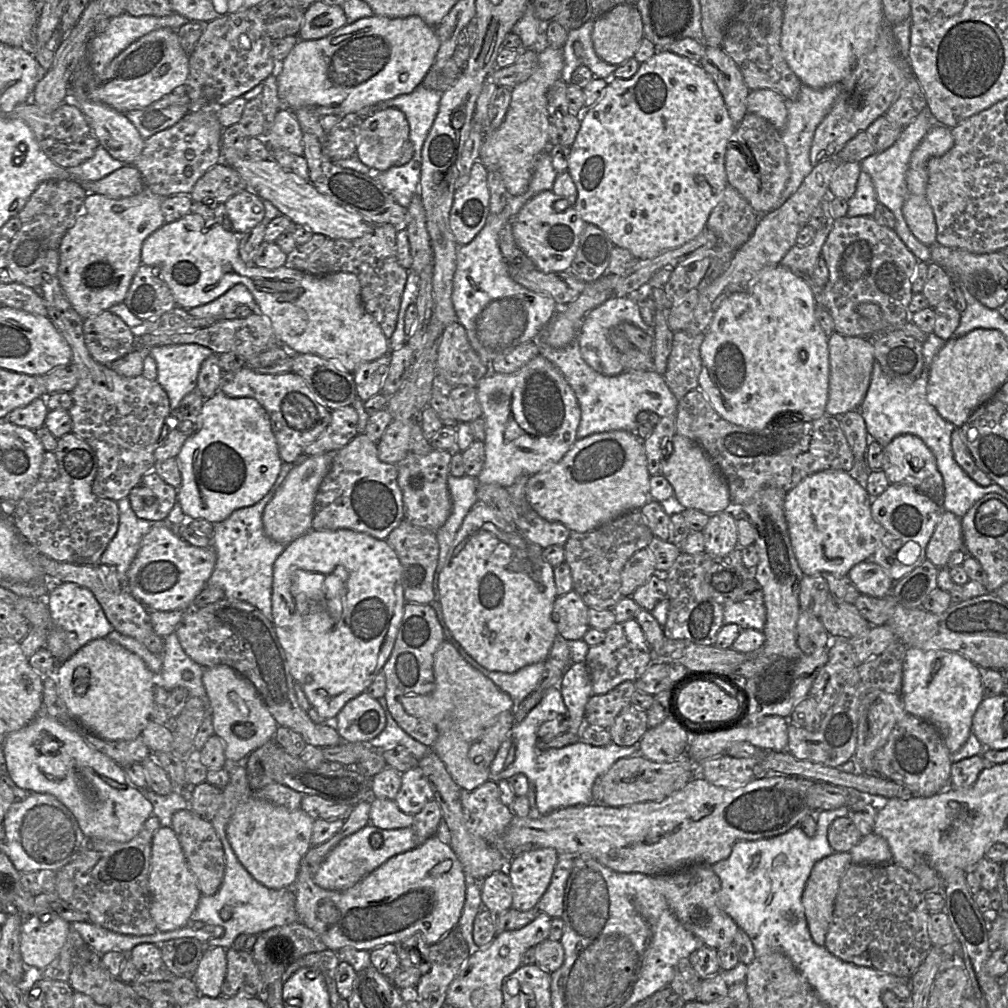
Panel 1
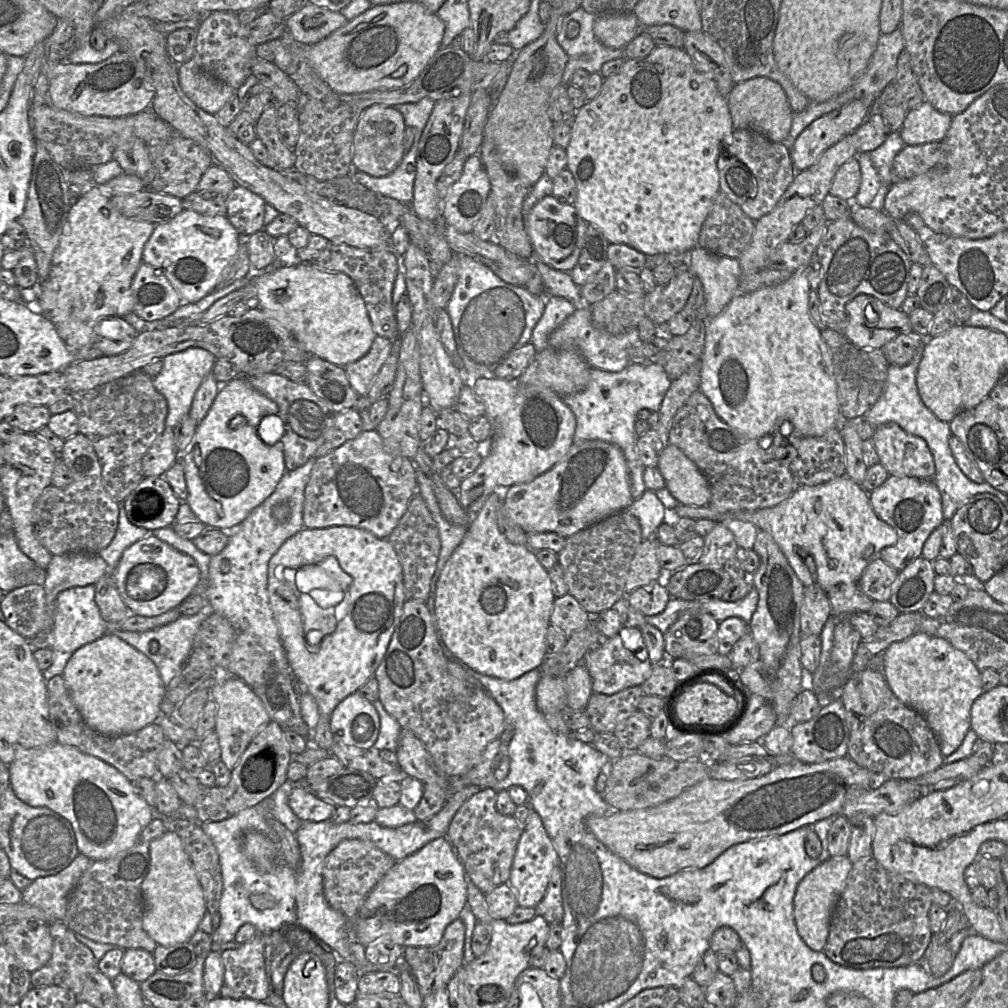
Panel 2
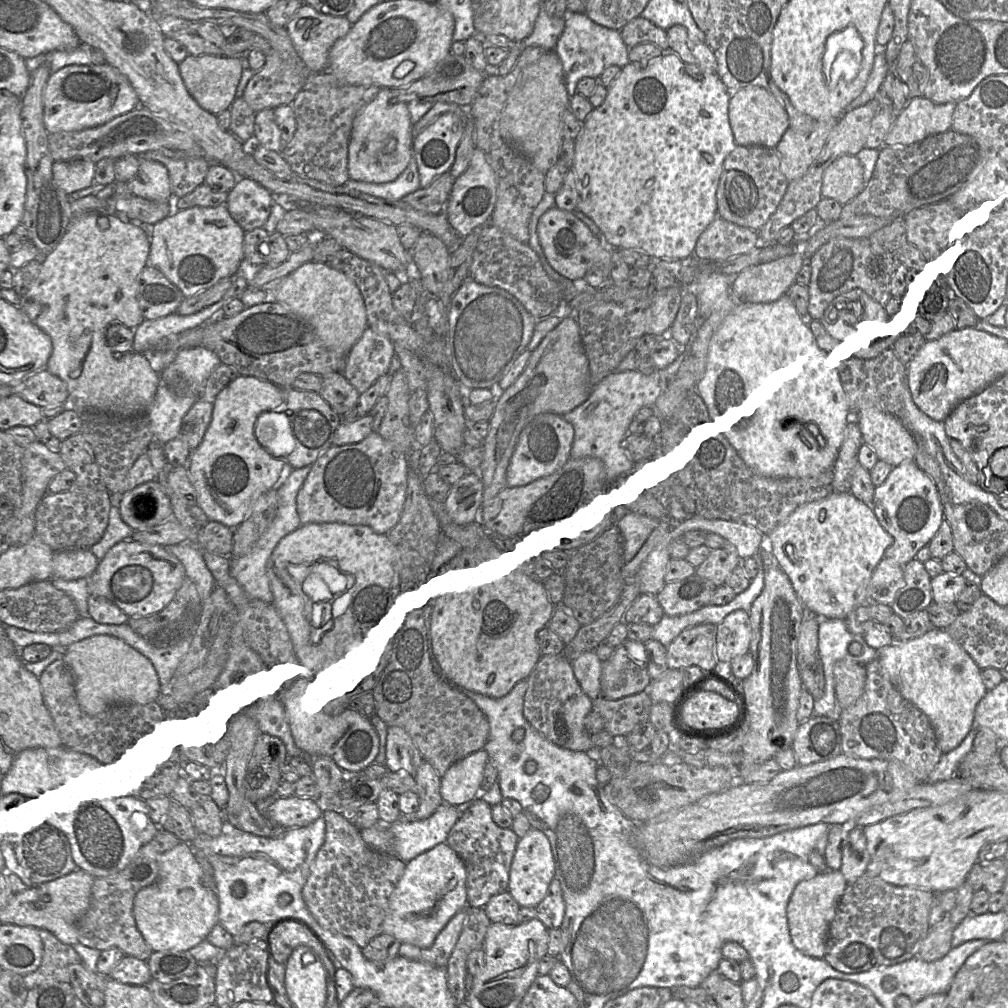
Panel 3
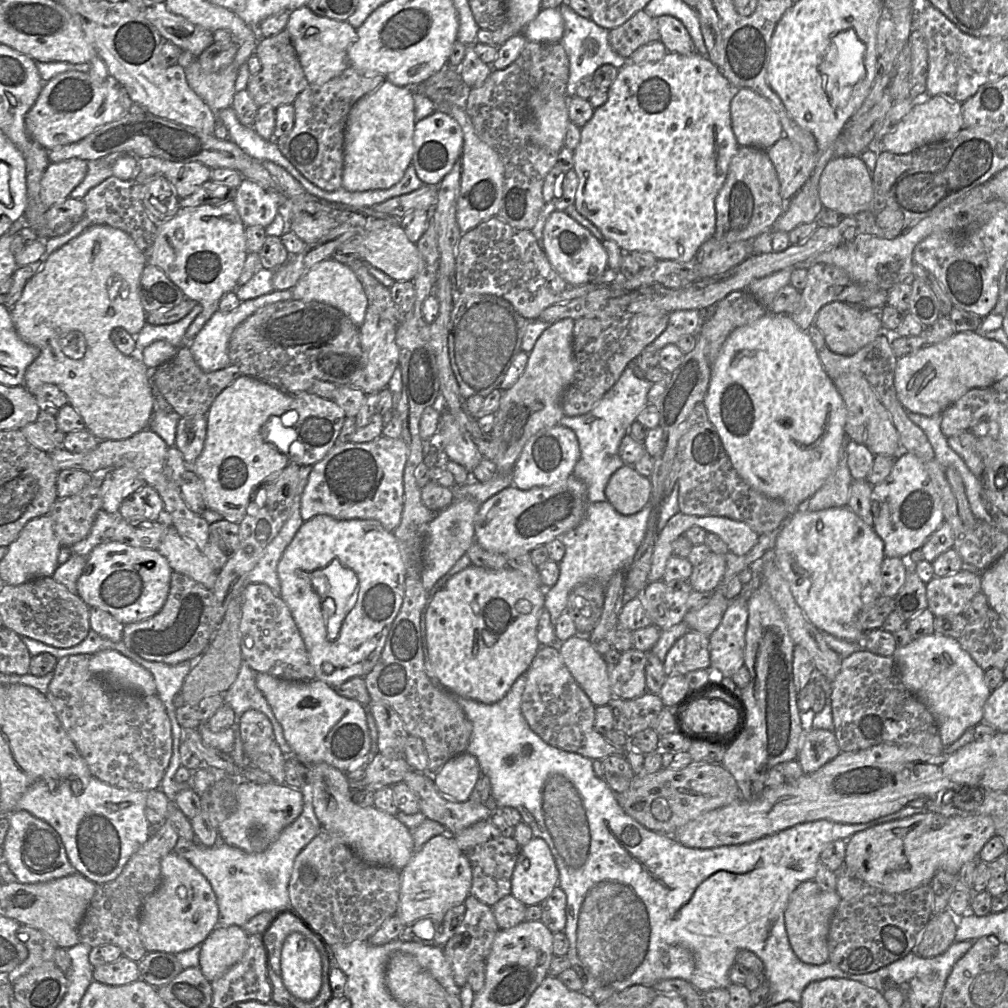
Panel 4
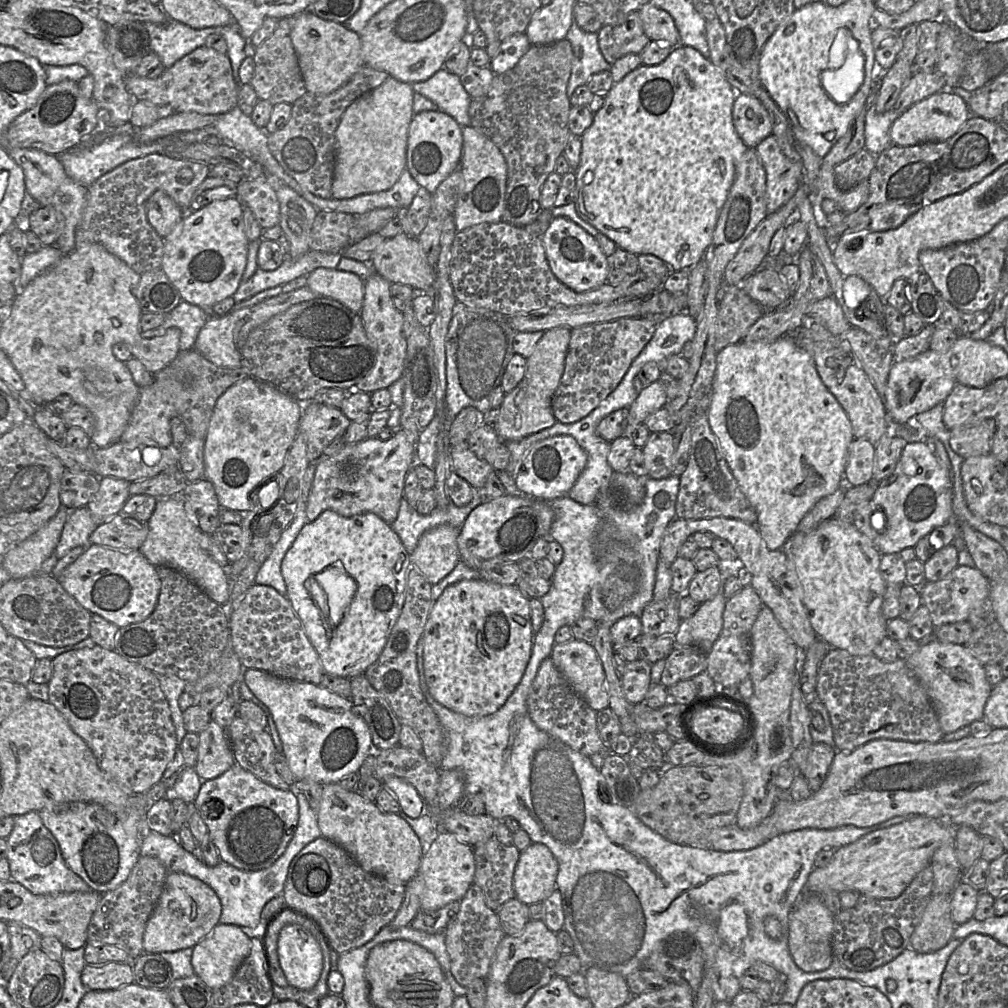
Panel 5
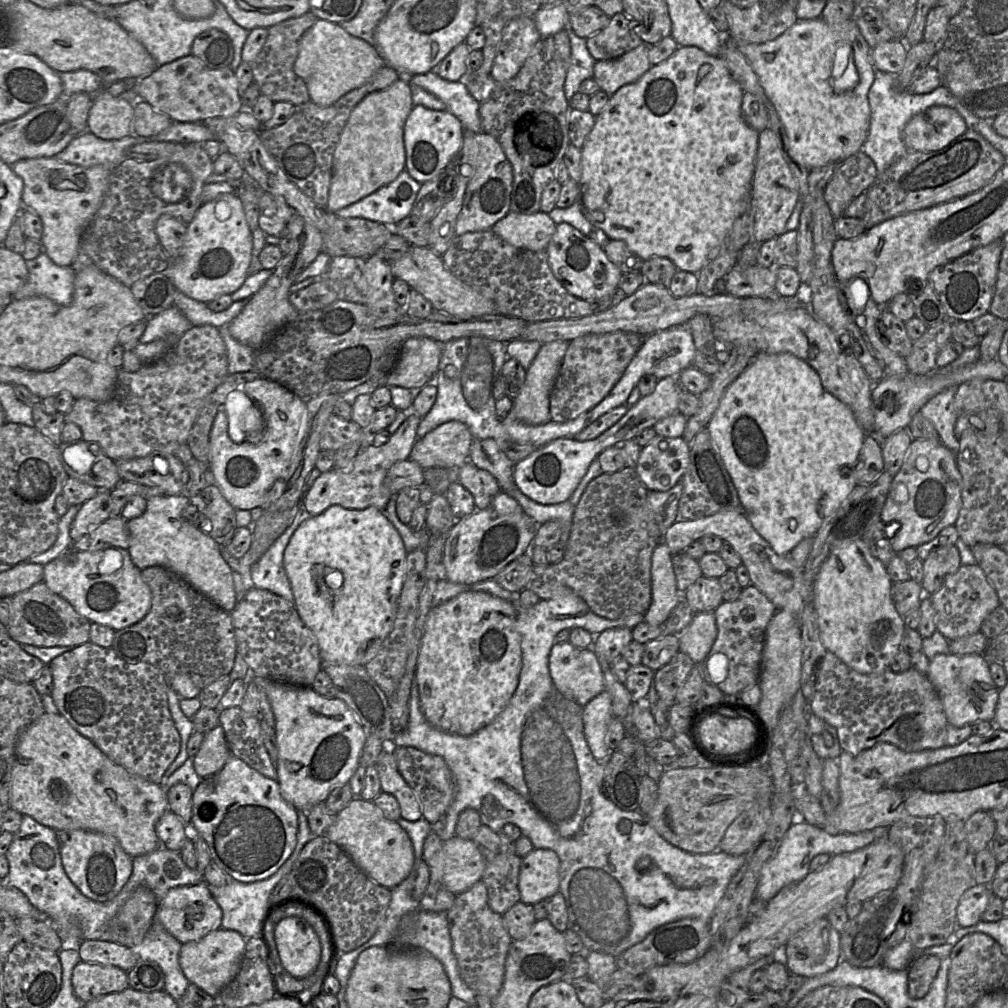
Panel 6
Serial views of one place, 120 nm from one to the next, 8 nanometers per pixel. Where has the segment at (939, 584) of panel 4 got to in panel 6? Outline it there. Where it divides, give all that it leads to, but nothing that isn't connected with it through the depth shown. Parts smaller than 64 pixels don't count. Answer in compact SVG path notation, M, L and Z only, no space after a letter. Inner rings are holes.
M977 564L961 565L954 574L946 579L942 587L929 597L935 610L936 630L948 641L979 632L986 617L1000 605L995 589Z

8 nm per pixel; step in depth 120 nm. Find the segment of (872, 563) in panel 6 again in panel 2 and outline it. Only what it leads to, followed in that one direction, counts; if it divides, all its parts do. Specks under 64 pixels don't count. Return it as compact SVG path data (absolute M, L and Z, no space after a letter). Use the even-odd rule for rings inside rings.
M847 476L835 478L820 485L803 487L771 508L717 512L707 506L679 505L671 511L694 520L706 518L717 523L729 518L754 524L760 531L765 531L773 537L805 587L817 585L825 592L840 583L858 584L863 571L873 560L880 557L881 550L895 545L898 540L895 529L882 521L874 512L869 493Z

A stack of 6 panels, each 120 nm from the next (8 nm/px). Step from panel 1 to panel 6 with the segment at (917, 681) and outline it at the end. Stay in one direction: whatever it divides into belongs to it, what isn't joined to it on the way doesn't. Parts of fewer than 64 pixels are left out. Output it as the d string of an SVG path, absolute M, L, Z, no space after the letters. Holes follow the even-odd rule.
M938 654L929 661L927 678L935 687L949 725L962 727L978 721L993 722L999 697L989 671L989 662L982 654Z

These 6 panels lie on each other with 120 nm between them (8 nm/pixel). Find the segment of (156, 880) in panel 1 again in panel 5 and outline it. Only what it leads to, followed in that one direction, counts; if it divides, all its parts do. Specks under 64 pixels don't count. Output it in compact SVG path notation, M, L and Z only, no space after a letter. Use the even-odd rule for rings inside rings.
M168 872L162 893L145 926L143 953L193 948L219 923L221 911L219 898L207 884L186 874Z

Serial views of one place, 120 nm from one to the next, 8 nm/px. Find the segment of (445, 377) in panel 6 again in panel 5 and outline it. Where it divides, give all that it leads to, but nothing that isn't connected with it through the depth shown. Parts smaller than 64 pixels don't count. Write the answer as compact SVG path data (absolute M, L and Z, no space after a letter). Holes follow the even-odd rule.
M456 302L453 307L453 316L450 321L445 337L446 356L446 398L443 413L436 413L431 422L421 430L416 444L416 463L420 463L430 469L435 467L436 444L439 432L444 426L444 420L454 419L455 416L465 407L473 406L482 414L489 411L491 395L494 389L501 385L505 369L514 355L513 338L517 333L508 323L507 317L503 314L485 309L471 308Z

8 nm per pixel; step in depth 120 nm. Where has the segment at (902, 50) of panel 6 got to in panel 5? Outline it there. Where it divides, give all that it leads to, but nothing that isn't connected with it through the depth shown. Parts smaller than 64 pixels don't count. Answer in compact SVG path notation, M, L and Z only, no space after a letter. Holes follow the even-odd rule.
M877 27L873 29L871 39L879 69L882 72L889 70L902 49L900 31Z

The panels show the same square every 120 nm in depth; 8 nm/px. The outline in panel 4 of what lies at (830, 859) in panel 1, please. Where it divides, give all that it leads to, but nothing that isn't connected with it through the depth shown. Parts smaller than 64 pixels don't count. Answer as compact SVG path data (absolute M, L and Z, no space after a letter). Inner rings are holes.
M814 880L800 883L790 895L785 910L785 926L790 946L802 962L821 965L829 961L828 933L840 900L836 891L822 891Z

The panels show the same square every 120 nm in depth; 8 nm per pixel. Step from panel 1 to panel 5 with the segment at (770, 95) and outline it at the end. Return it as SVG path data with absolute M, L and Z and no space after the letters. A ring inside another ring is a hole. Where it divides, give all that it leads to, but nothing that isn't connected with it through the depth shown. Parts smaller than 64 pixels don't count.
M737 93L732 119L736 132L748 148L756 148L772 134L773 122L768 110L751 95Z

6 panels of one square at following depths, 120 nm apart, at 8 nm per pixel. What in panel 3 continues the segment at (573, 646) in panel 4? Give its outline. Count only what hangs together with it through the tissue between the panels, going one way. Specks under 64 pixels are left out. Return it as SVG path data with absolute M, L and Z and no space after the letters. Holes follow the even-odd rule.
M585 651L571 661L574 675L584 693L592 700L601 696L601 661L594 651Z

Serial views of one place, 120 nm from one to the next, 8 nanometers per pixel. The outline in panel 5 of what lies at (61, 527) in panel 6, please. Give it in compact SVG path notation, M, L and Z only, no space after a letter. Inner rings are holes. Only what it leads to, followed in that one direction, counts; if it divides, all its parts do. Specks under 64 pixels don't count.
M86 506L70 510L53 555L60 559L75 547L87 547L97 526Z

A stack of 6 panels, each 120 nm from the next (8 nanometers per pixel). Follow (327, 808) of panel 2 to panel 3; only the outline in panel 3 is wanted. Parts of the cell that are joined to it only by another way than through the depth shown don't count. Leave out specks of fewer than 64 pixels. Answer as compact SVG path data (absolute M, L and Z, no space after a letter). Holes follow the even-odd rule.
M288 795L271 803L264 815L279 826L295 827L316 820L323 815L323 811L314 799Z

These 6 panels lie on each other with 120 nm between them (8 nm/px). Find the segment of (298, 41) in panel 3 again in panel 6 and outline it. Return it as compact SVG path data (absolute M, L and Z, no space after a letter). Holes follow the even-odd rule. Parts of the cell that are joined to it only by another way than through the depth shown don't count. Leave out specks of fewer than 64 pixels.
M317 19L299 40L294 70L304 80L310 100L327 107L349 91L365 84L384 65L385 61L374 45L350 35L338 23Z

